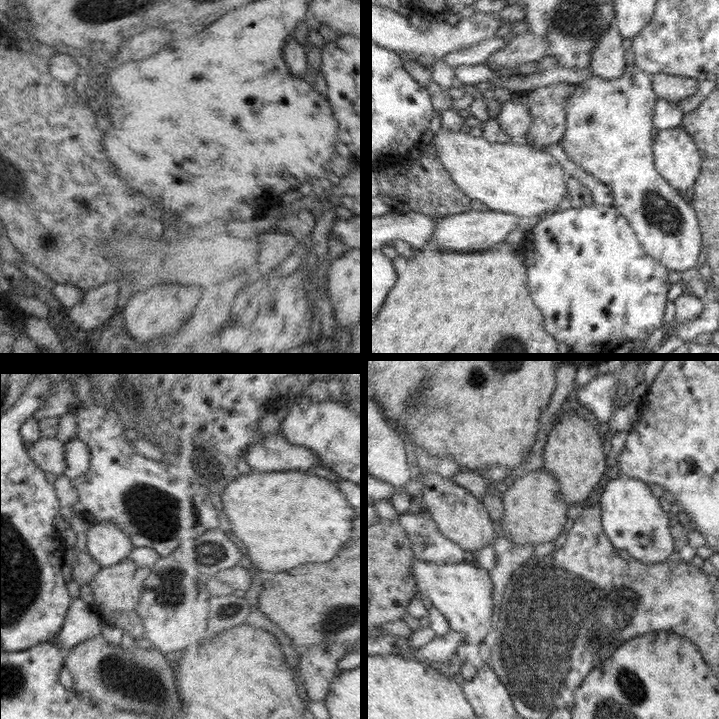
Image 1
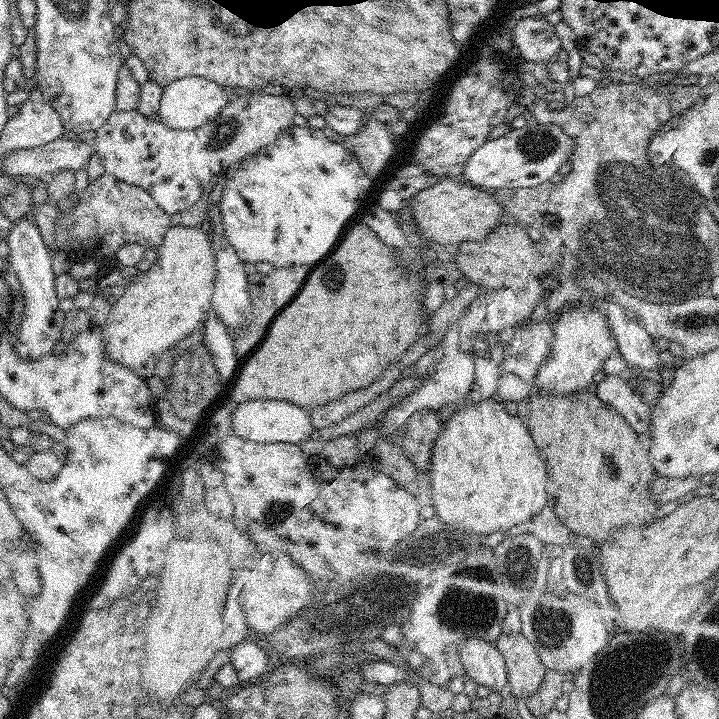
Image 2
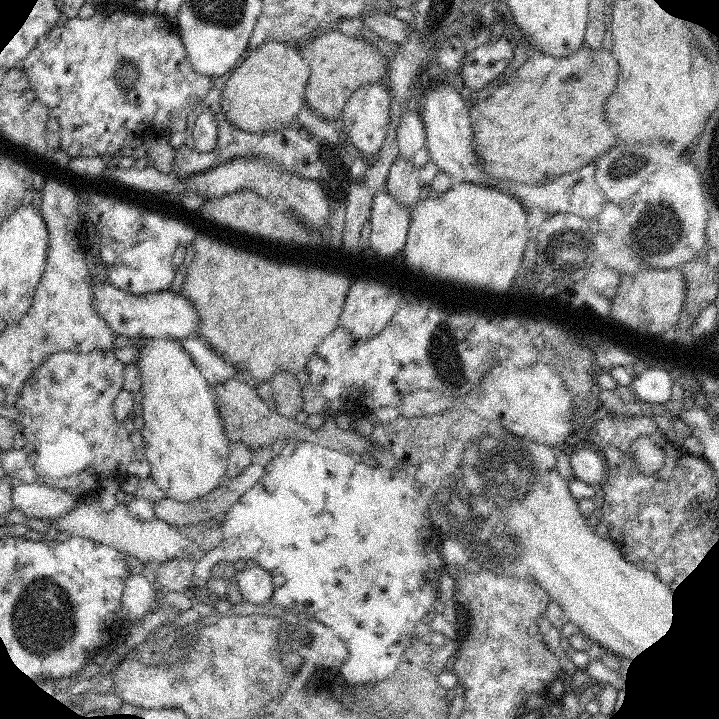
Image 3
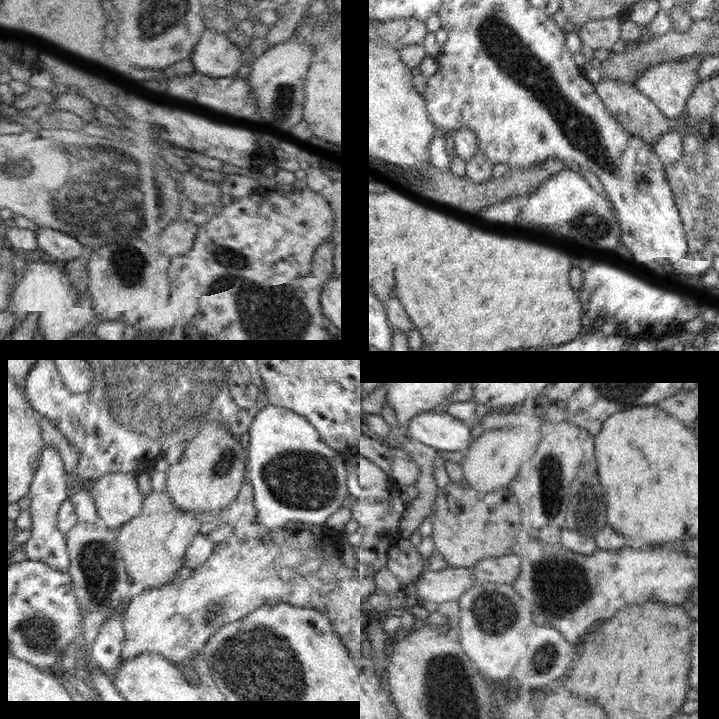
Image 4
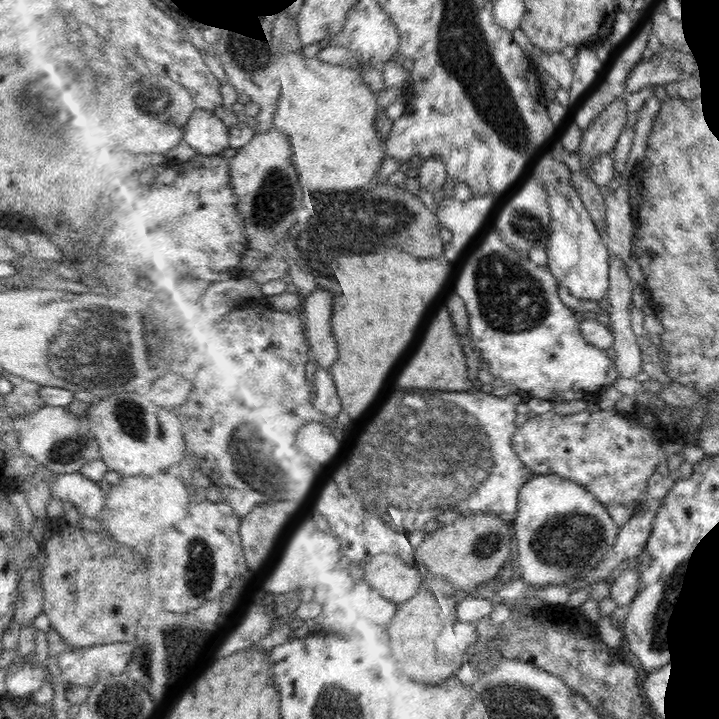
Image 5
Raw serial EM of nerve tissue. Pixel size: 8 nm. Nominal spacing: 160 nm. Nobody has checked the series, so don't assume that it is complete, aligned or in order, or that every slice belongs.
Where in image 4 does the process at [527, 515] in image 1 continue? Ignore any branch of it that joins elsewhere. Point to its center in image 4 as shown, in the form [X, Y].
[155, 541]

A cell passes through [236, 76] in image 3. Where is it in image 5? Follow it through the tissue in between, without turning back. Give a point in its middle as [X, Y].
[468, 551]

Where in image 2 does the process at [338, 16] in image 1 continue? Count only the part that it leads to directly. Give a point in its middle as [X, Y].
[42, 320]

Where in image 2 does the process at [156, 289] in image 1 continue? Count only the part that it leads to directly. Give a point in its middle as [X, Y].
[274, 589]

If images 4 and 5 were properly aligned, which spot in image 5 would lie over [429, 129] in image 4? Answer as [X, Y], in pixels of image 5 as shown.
[392, 163]

